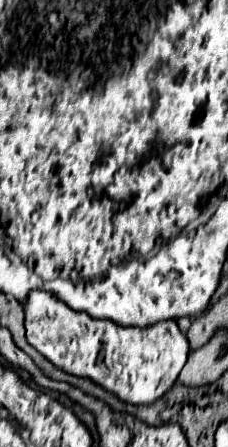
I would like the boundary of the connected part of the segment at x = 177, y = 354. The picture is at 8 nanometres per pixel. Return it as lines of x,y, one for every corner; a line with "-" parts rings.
29,293
25,301
27,341
55,367
95,381
125,403
155,403
177,381
187,357
189,341
177,321
157,321
149,329
113,325
113,321
93,321
87,313
75,313
55,293

